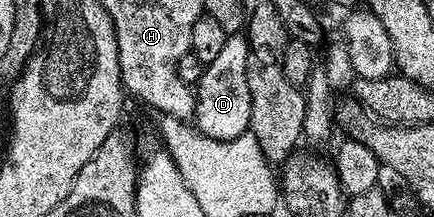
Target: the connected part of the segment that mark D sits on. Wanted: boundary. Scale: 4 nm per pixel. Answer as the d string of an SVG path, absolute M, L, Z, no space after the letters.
M242 33L228 34L217 60L206 63L197 84L194 127L206 137L231 141L251 129L251 101L247 83L247 39Z

